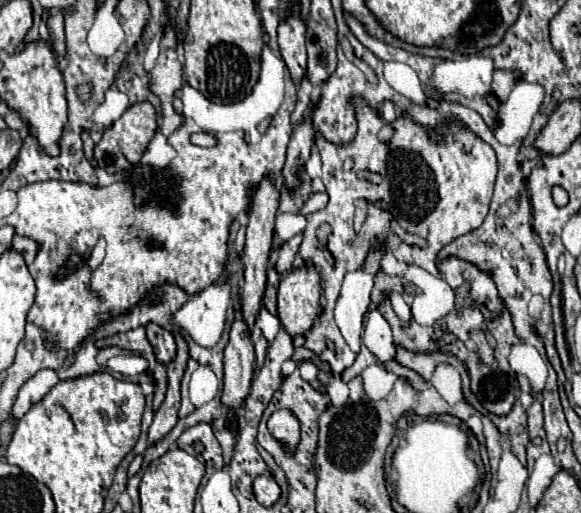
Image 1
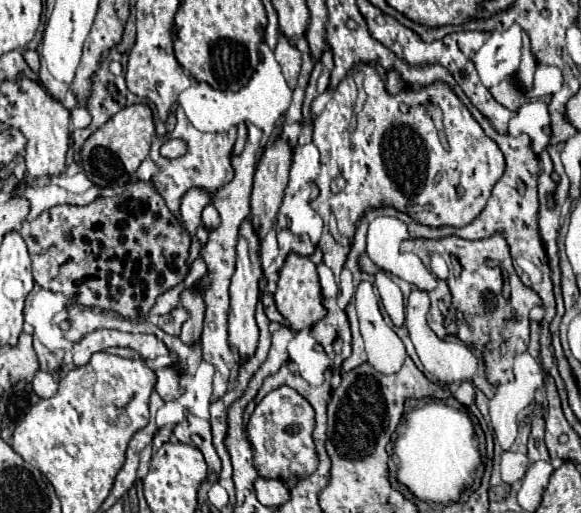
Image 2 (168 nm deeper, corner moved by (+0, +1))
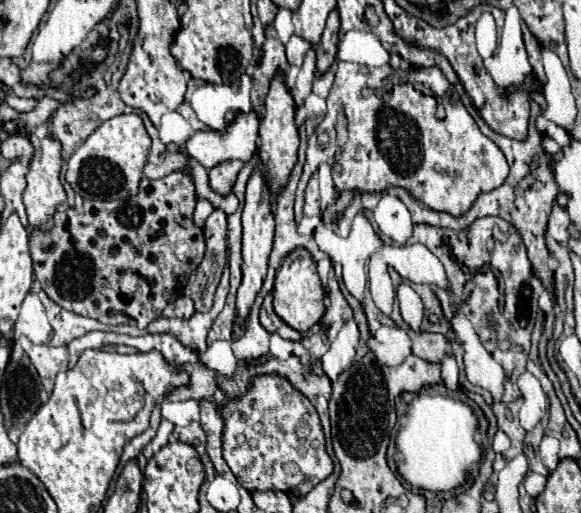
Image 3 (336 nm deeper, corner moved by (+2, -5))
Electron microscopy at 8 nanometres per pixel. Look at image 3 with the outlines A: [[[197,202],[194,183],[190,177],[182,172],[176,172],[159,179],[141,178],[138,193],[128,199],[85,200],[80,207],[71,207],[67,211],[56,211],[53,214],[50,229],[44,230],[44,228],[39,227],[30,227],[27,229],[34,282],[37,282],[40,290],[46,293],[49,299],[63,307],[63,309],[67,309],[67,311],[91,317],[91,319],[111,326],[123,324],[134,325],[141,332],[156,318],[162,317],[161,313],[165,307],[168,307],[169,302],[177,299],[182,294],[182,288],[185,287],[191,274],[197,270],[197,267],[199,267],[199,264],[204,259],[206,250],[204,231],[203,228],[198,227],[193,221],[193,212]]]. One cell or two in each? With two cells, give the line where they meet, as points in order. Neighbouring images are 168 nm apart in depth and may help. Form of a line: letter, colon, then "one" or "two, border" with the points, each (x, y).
A: one

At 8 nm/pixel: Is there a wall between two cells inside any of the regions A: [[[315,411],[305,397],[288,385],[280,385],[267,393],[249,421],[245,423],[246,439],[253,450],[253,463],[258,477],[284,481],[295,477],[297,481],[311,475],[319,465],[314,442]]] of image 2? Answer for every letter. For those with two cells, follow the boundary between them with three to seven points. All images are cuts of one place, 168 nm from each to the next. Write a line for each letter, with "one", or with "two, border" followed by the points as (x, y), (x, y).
A: one

